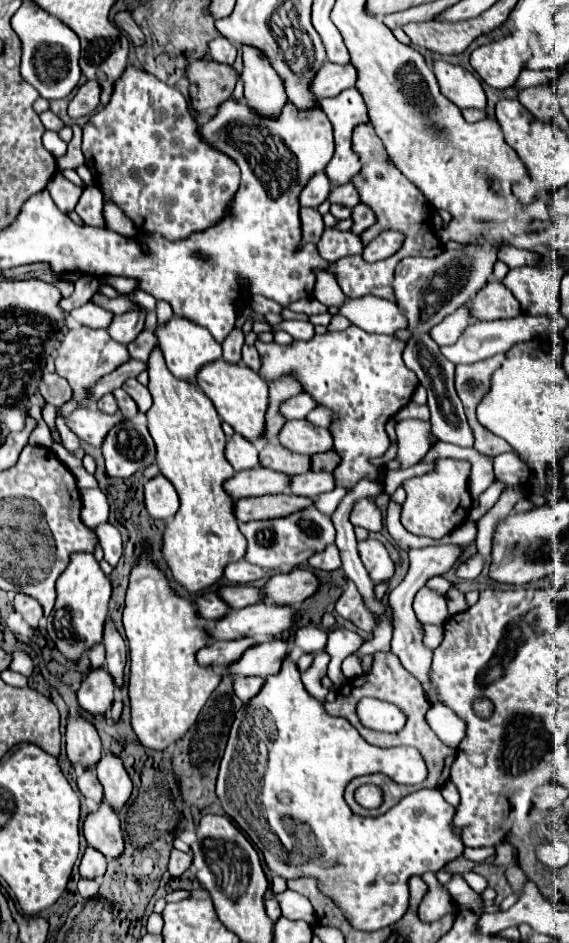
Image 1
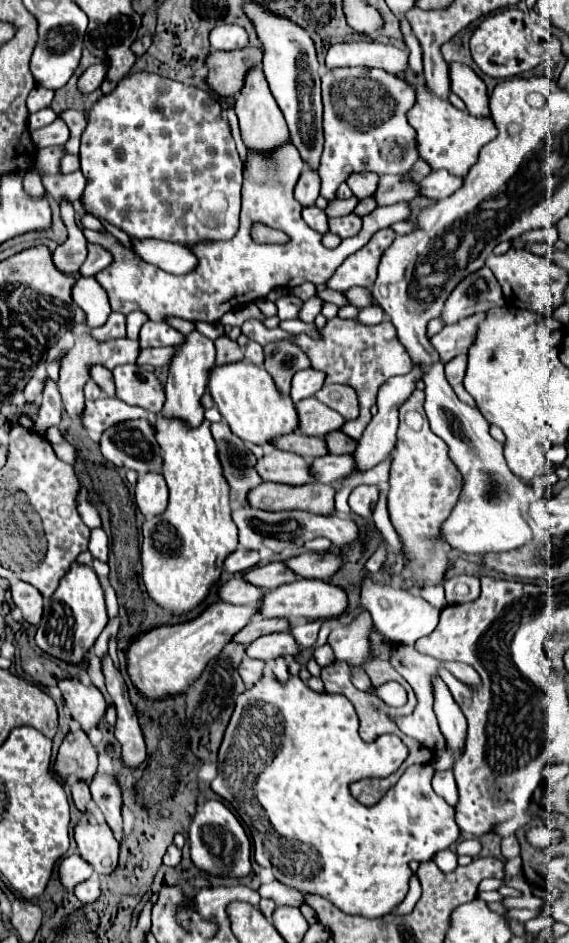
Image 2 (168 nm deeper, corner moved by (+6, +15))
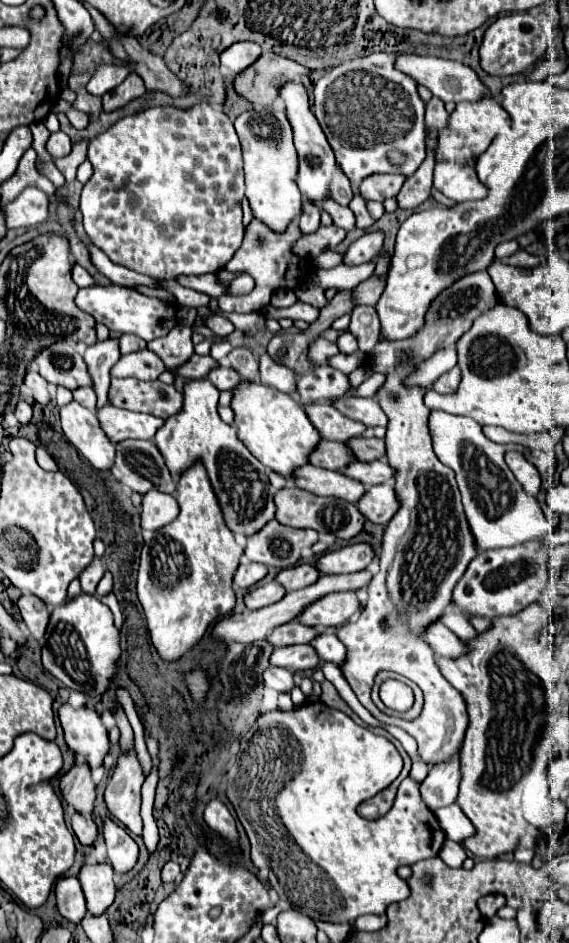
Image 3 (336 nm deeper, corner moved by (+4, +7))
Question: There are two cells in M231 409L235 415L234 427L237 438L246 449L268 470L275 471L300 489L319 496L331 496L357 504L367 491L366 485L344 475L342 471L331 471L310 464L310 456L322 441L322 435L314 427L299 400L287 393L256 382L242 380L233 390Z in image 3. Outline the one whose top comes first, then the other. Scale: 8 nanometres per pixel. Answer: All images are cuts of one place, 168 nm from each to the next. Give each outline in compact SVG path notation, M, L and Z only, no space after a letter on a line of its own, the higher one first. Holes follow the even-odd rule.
M242 380L233 391L230 406L235 415L237 438L270 472L275 471L285 477L289 484L293 484L295 470L310 464L310 456L322 441L322 435L311 423L304 405L291 395L262 385L259 381Z
M313 464L295 470L293 484L319 496L331 496L357 504L367 491L366 485L344 475L342 471L322 469Z

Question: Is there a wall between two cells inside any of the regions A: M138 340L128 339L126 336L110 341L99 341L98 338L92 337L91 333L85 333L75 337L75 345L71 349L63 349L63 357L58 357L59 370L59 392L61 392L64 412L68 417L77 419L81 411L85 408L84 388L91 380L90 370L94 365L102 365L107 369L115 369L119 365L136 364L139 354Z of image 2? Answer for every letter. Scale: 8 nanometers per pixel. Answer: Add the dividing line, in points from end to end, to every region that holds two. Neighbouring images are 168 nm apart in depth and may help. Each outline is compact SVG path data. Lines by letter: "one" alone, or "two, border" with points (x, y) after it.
A: one

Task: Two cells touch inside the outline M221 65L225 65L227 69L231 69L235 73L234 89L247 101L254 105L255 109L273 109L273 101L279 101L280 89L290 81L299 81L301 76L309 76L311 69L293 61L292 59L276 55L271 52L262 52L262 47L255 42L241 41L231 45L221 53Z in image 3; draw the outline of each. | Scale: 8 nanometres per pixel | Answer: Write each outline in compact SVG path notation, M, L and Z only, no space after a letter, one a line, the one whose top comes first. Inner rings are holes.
M250 41L237 42L221 53L221 65L225 65L238 76L258 61L261 54L262 47L259 44Z
M262 52L258 61L255 61L246 72L234 79L234 89L247 101L254 105L255 109L273 109L273 101L279 101L280 89L290 81L299 81L301 76L309 76L311 69L293 61L292 59L276 55L271 52Z

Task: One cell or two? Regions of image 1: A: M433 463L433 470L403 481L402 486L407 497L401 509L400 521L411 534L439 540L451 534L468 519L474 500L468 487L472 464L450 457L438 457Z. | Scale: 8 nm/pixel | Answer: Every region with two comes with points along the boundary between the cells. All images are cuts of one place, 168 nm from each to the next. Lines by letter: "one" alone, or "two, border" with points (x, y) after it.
A: one

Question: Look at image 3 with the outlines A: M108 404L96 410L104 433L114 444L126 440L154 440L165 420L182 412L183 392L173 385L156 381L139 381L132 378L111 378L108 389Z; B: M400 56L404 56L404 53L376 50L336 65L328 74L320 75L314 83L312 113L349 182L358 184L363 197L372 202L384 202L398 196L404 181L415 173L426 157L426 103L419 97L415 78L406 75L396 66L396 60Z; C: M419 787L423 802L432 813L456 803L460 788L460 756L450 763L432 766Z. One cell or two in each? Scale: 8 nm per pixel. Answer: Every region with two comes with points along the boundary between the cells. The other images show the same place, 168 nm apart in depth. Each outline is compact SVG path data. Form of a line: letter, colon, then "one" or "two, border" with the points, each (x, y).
A: two, border (108, 403), (158, 416), (164, 420)
B: two, border (407, 178), (401, 173), (373, 173), (368, 174), (359, 184)
C: one

